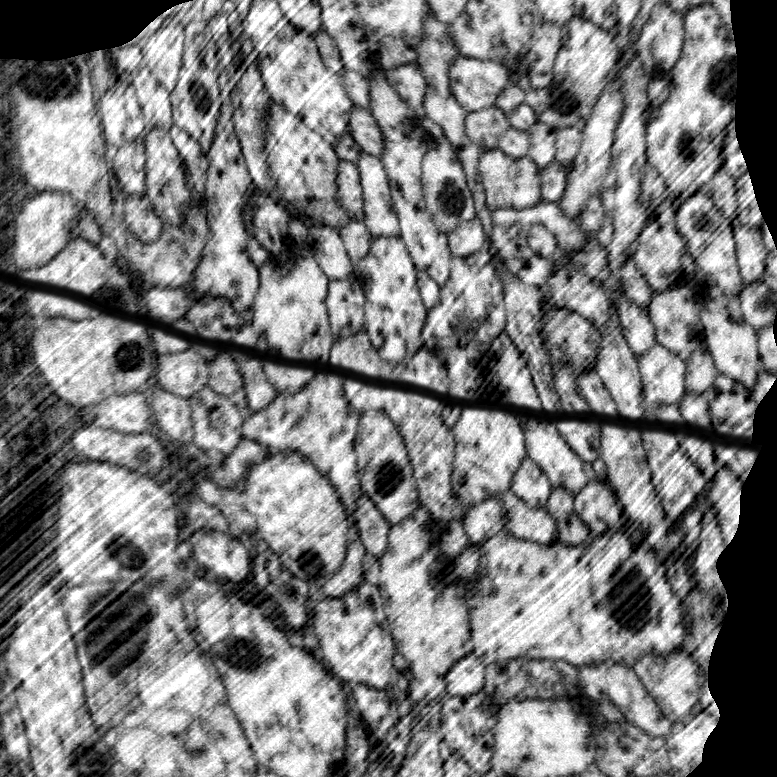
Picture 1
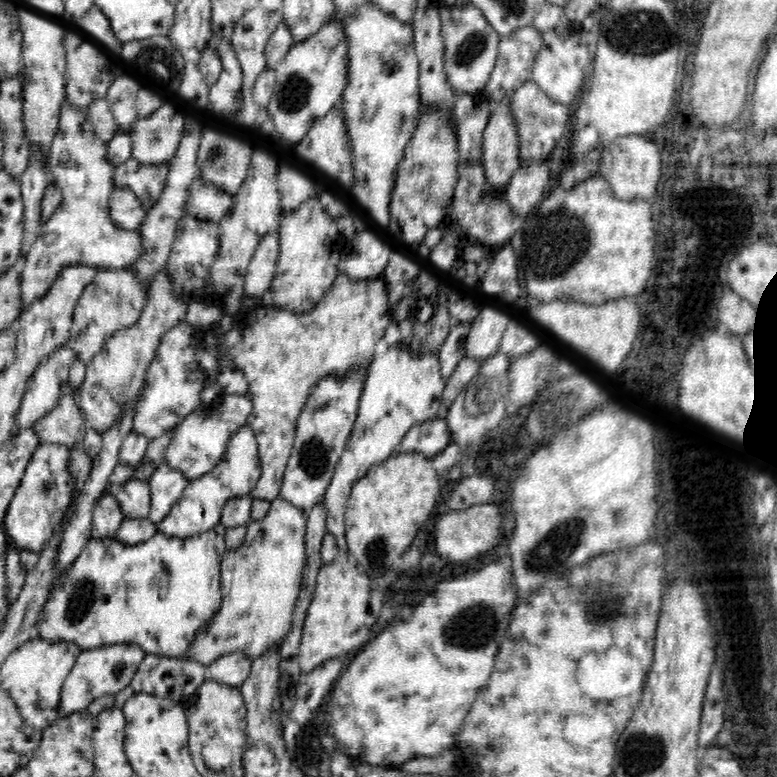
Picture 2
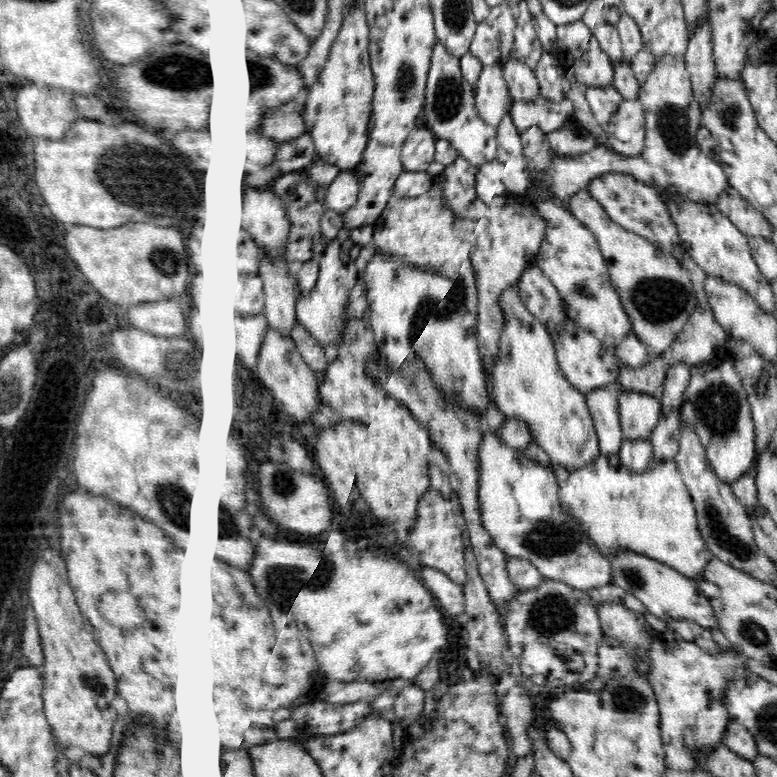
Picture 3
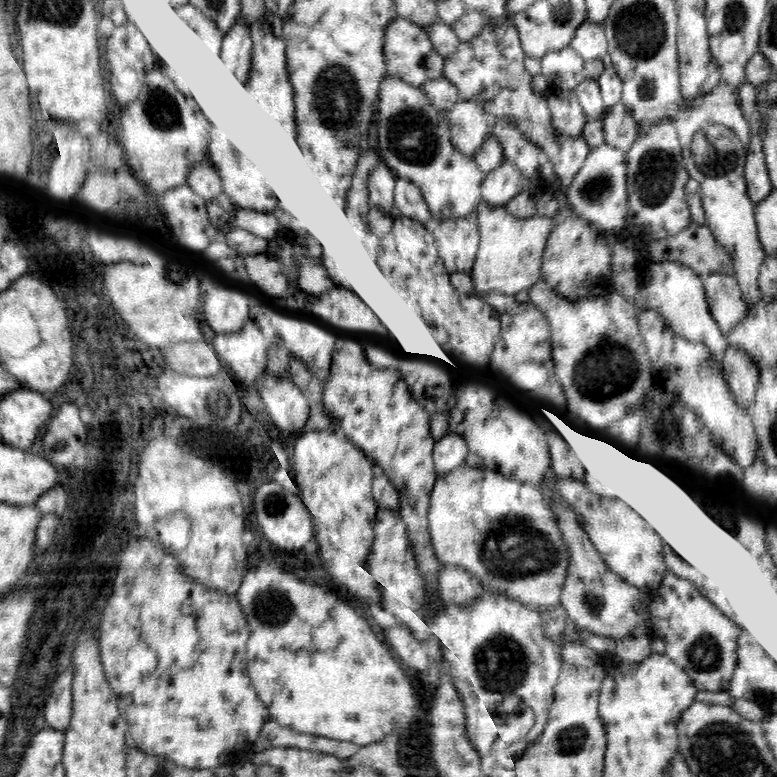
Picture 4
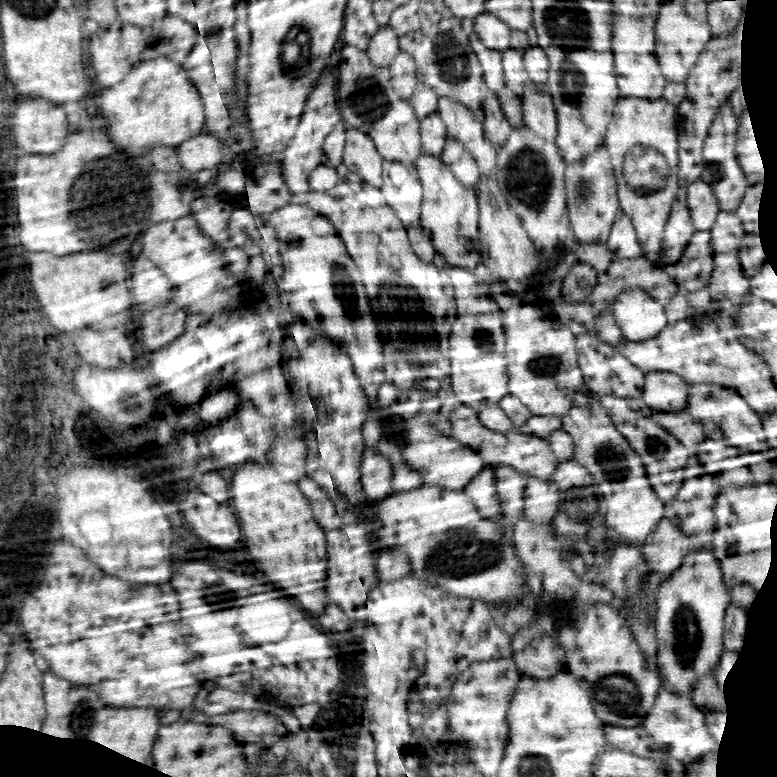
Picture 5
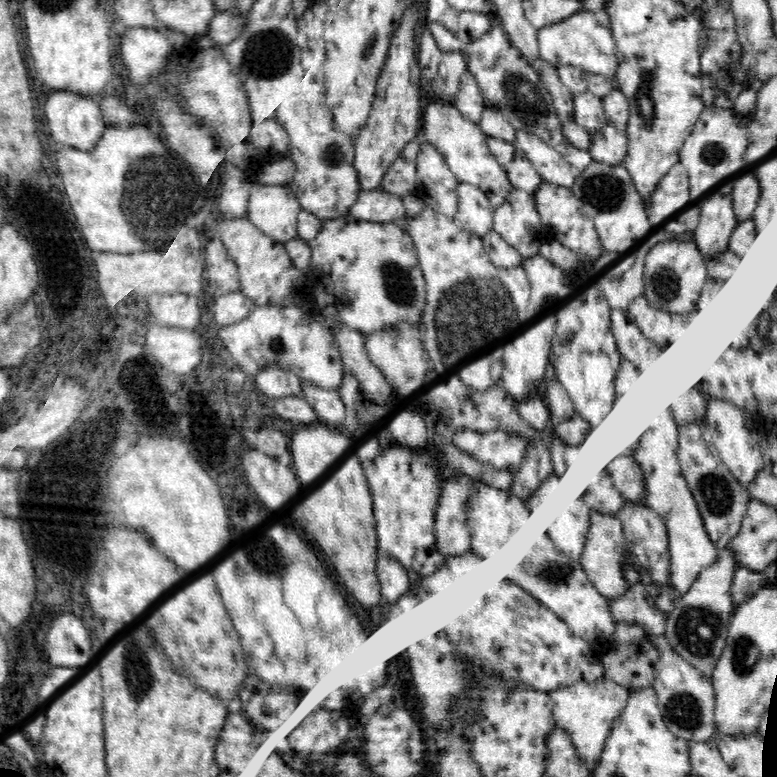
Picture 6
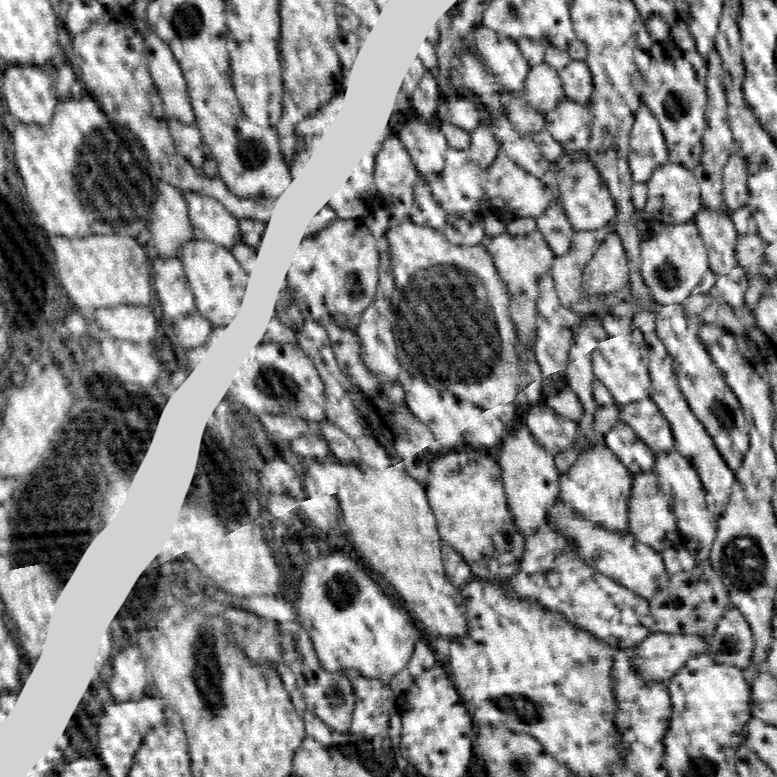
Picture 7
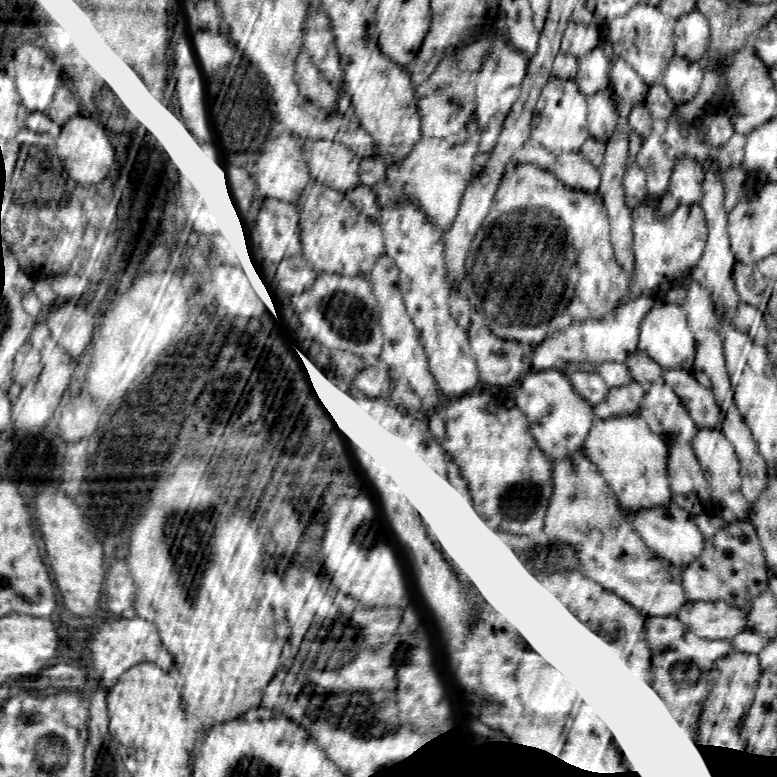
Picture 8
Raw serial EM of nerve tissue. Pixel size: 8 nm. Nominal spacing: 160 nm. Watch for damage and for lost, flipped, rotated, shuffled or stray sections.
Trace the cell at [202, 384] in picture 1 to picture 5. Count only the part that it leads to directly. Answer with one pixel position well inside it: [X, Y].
[162, 326]

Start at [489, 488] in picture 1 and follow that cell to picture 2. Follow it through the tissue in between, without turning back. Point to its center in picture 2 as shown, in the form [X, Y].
[201, 444]

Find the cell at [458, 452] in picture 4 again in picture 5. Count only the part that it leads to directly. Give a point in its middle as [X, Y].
[377, 476]

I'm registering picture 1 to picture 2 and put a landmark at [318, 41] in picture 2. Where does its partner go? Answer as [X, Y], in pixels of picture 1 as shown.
[297, 43]

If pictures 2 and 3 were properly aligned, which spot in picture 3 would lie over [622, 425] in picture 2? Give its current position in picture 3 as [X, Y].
[113, 399]

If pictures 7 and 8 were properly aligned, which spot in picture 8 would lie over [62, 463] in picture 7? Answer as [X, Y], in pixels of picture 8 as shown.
[144, 411]

